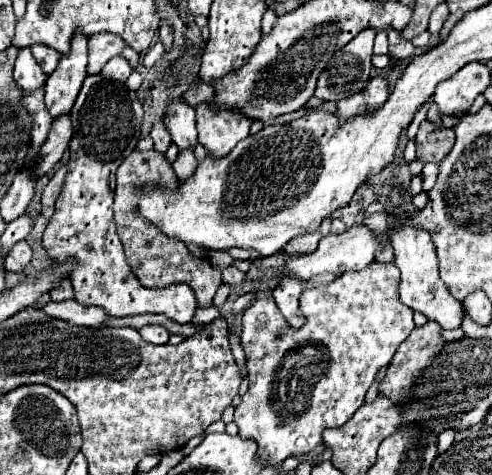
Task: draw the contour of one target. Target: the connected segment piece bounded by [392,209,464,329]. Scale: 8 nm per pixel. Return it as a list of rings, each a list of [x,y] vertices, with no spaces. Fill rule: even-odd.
[[[396,209],[394,215],[402,219],[402,225],[394,231],[394,237],[392,237],[396,267],[402,273],[400,301],[404,305],[408,305],[410,309],[426,315],[430,321],[436,321],[438,325],[442,325],[442,329],[458,329],[462,323],[462,317],[464,317],[464,309],[462,309],[460,301],[456,301],[448,293],[446,285],[442,283],[442,279],[438,275],[438,257],[436,257],[436,247],[430,239],[430,233],[426,233],[422,229],[414,229],[410,223],[406,223],[406,217],[408,217],[406,213]]]

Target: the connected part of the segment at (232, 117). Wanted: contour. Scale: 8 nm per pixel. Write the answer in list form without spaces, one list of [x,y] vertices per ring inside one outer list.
[[[206,103],[196,105],[198,117],[198,141],[204,145],[212,159],[222,159],[228,155],[238,141],[248,137],[250,119],[242,113],[222,113],[214,115]]]

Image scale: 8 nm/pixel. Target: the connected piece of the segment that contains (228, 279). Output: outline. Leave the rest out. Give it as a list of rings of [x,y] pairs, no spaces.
[[[226,267],[222,271],[222,283],[224,285],[230,285],[230,287],[238,289],[238,287],[244,285],[244,279],[246,279],[246,275],[242,271],[238,271],[236,267]]]

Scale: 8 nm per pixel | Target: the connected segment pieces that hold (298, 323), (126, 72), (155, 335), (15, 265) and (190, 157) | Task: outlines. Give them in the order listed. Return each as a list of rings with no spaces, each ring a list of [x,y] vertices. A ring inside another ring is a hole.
[[[322,273],[309,281],[298,281],[298,279],[282,279],[282,283],[278,283],[278,287],[272,291],[276,305],[280,309],[282,315],[286,317],[286,321],[292,325],[292,329],[298,329],[306,323],[306,318],[298,311],[298,299],[300,293],[304,289],[316,287],[322,284],[328,284],[339,277],[341,273]]]
[[[116,55],[114,59],[110,59],[106,63],[106,67],[102,69],[102,75],[106,75],[106,79],[114,79],[114,81],[126,81],[132,73],[132,67],[128,65],[128,61],[122,55]]]
[[[146,325],[146,327],[138,329],[138,331],[140,331],[140,335],[142,335],[148,343],[156,343],[156,345],[168,343],[168,337],[170,337],[170,333],[168,333],[164,327],[160,327],[160,325]]]
[[[18,241],[12,251],[6,255],[6,261],[4,261],[4,267],[6,271],[24,271],[28,265],[30,265],[30,259],[32,259],[32,249],[26,241]]]
[[[192,149],[180,151],[178,159],[174,161],[174,171],[176,171],[176,175],[178,175],[180,181],[192,177],[192,173],[196,173],[196,167],[198,167],[198,163],[196,163],[196,157],[194,157]]]

